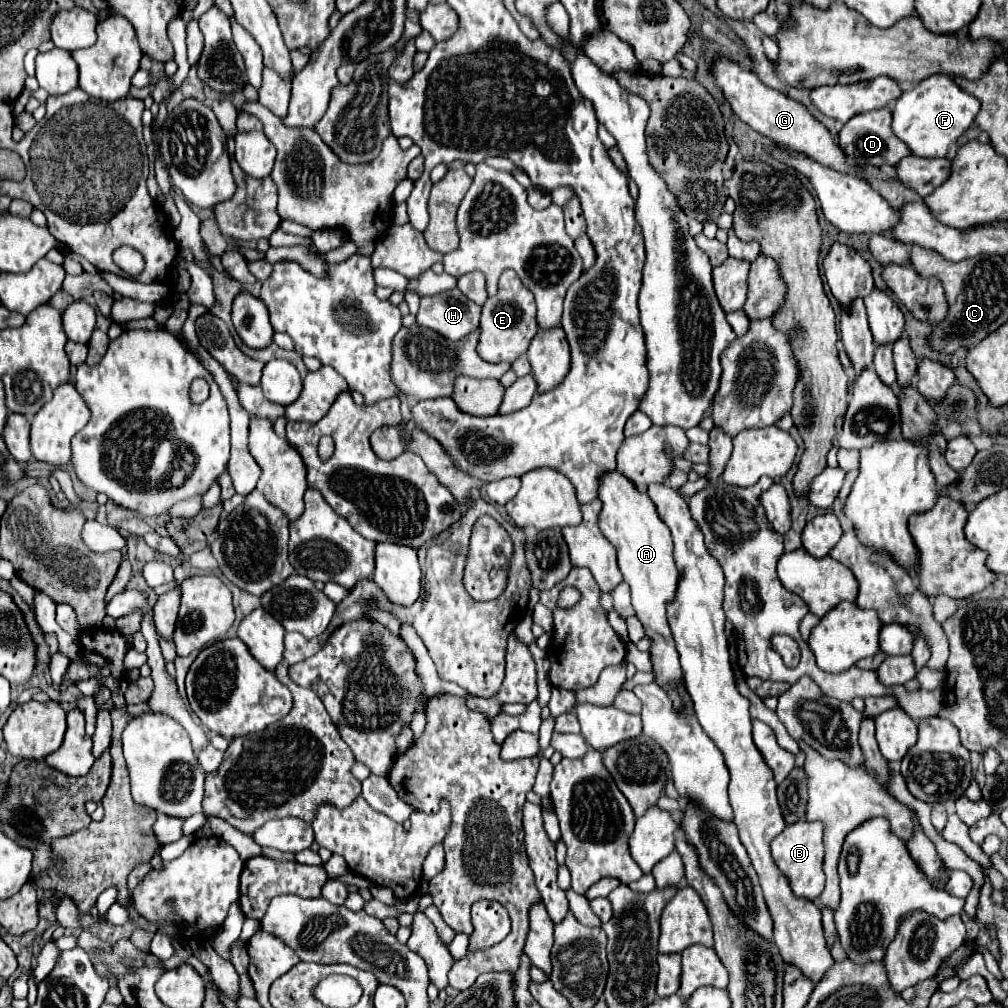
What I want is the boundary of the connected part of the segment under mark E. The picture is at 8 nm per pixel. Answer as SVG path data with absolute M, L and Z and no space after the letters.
M504 270L498 280L498 292L490 296L482 306L482 322L480 322L480 340L478 354L486 362L514 362L522 354L526 354L530 340L538 332L536 322L536 306L534 294L526 286L522 286L518 274L514 270Z

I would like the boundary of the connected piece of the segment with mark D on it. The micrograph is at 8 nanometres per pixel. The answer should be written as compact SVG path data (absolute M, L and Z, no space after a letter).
M880 108L870 114L856 114L854 118L850 118L850 122L844 124L844 128L838 134L838 142L852 164L894 168L896 162L900 162L910 154L910 148L900 138L894 138L894 132L890 130L890 122L892 122L892 110Z

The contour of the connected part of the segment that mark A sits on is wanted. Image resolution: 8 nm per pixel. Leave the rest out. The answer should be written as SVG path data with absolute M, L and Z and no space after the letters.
M618 470L602 478L602 490L598 490L598 498L602 500L602 510L598 514L600 530L618 550L620 572L632 588L632 606L636 610L638 620L644 624L646 636L654 640L650 654L656 672L656 682L660 686L666 686L668 682L678 680L682 676L678 652L674 648L674 640L666 620L666 604L674 600L678 584L678 570L672 558L670 530L658 518L656 506L650 496L634 490L634 484L624 474L618 474Z

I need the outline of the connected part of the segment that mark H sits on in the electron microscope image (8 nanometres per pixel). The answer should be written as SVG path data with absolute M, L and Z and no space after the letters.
M458 288L420 298L416 322L450 340L460 340L478 326L480 306L468 300Z

